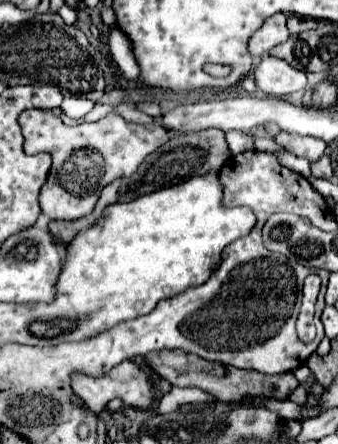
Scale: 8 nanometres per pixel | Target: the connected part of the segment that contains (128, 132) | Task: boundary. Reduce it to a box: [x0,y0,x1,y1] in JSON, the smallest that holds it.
[19,109,167,219]

